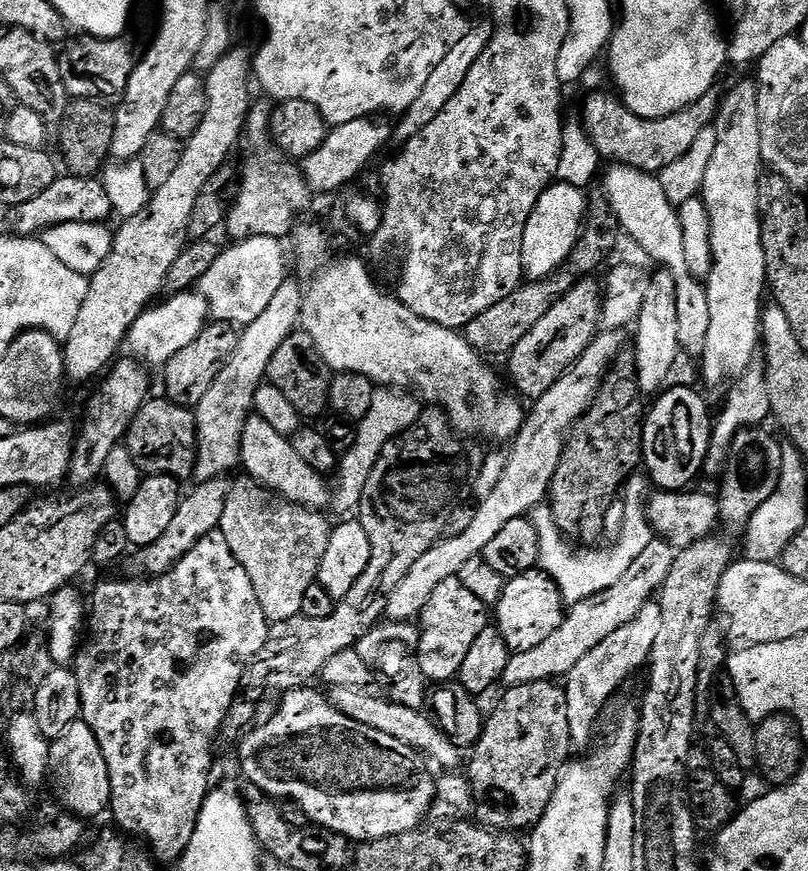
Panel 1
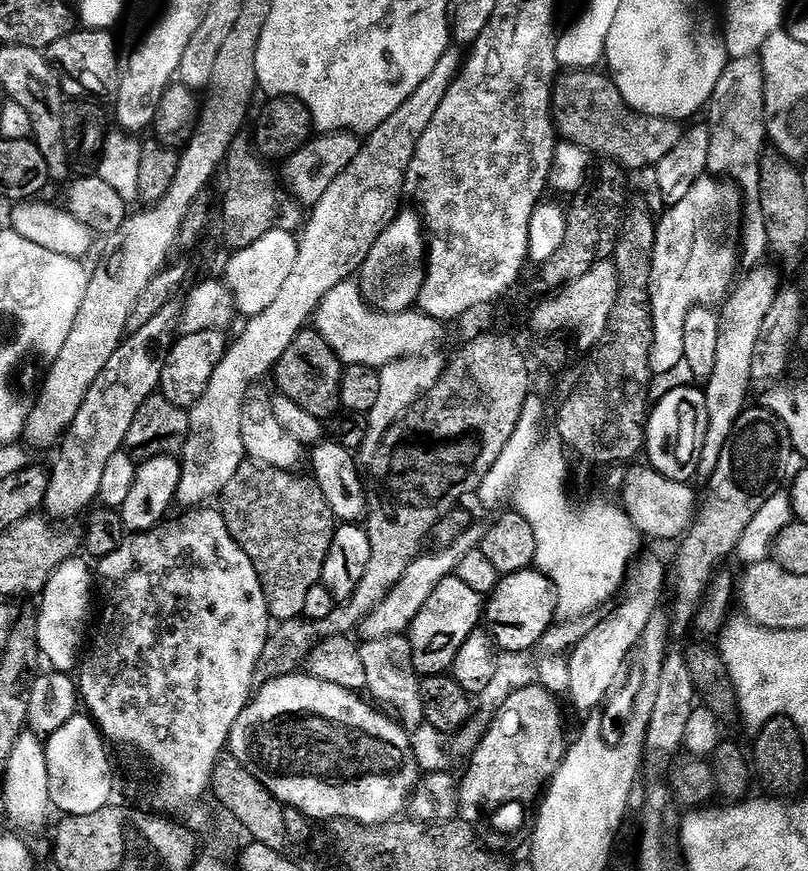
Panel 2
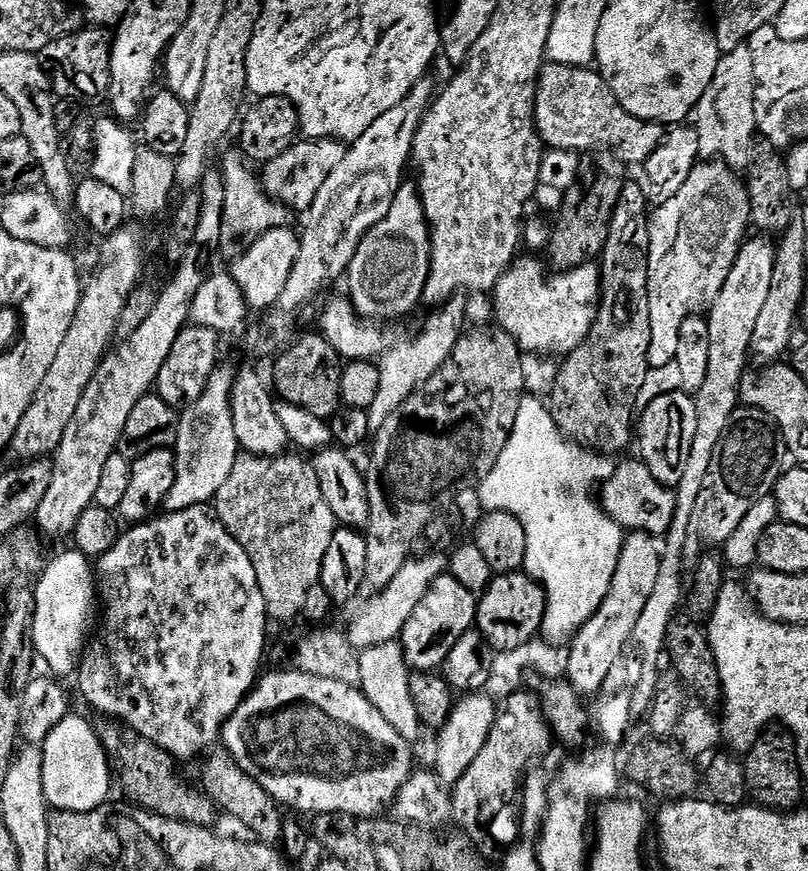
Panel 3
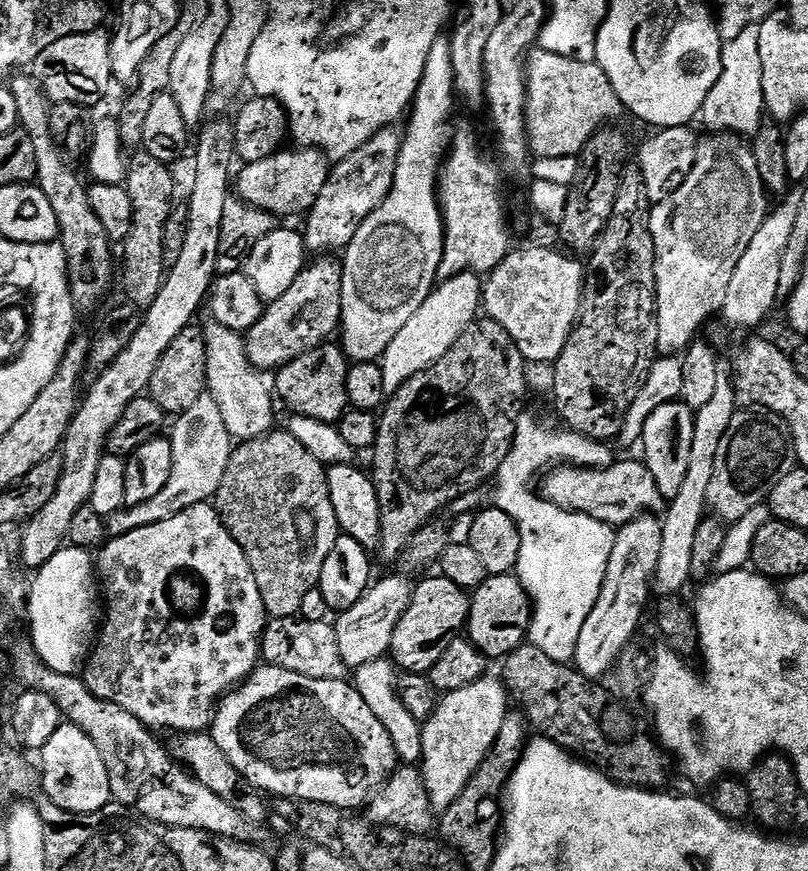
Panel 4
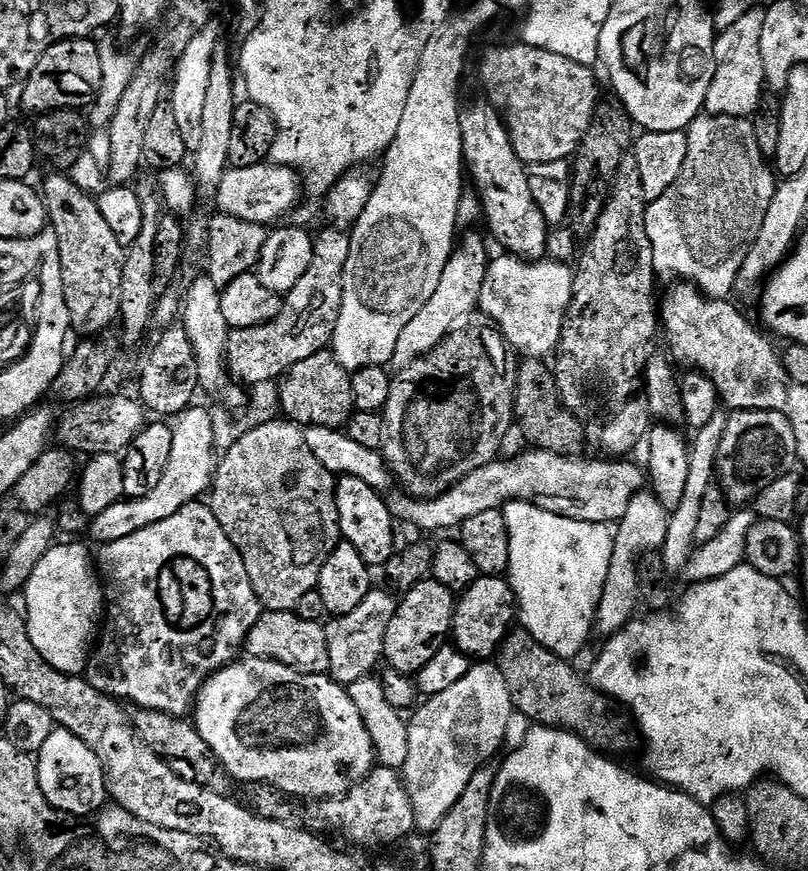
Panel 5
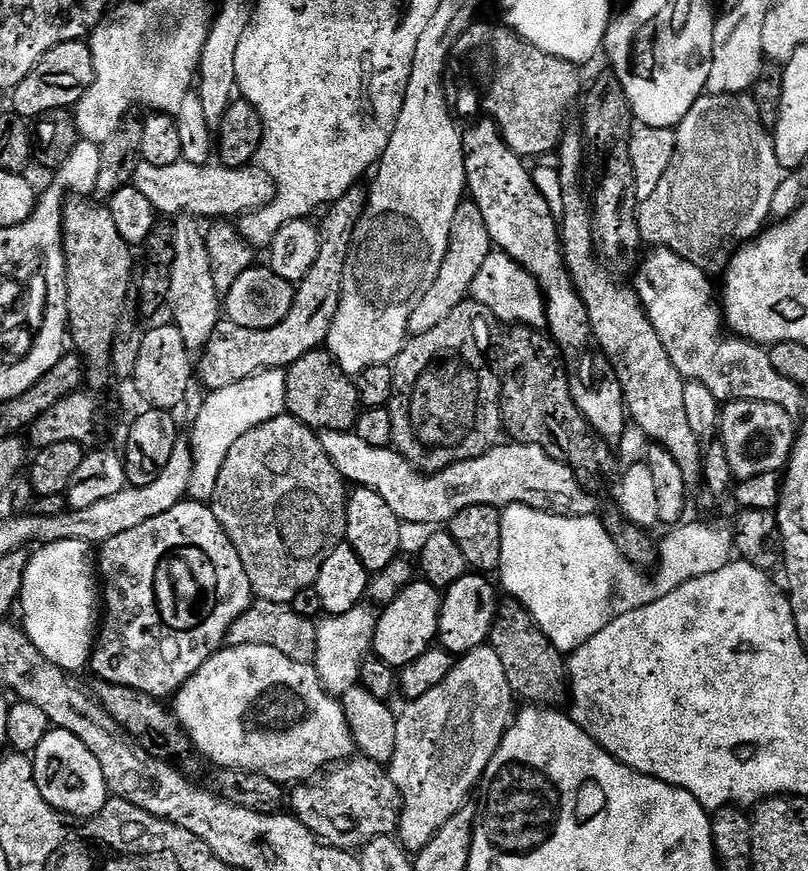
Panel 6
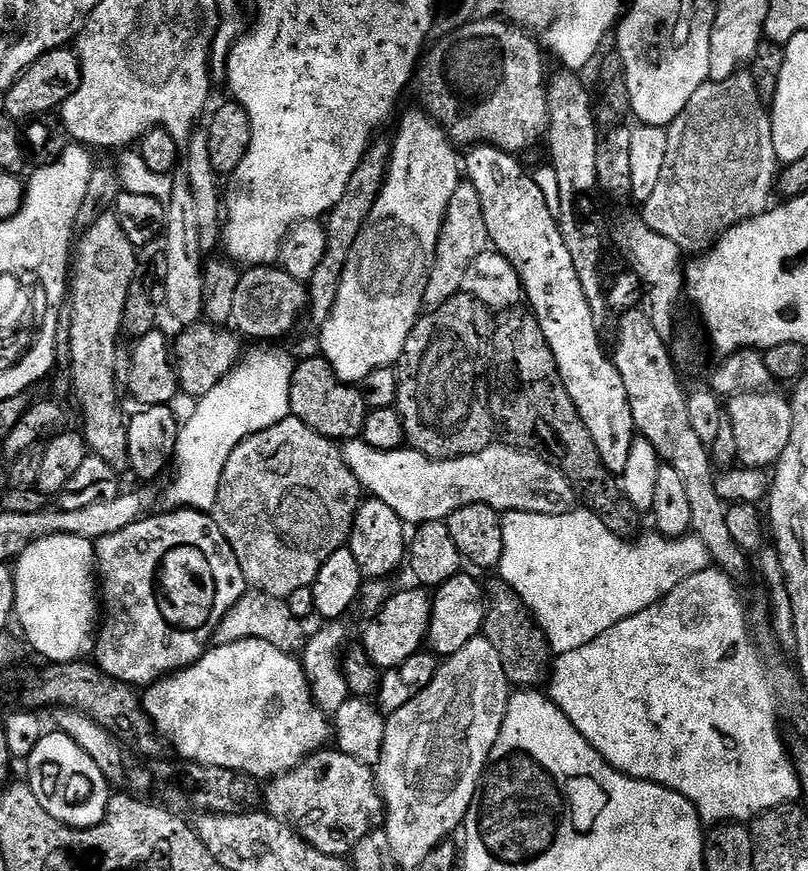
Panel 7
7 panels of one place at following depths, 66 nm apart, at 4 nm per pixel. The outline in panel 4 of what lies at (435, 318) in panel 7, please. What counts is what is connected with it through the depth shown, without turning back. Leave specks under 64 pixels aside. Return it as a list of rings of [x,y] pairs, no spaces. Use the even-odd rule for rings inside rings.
[[[484,318],[477,323],[471,324],[462,334],[462,338],[458,338],[458,342],[454,342],[454,346],[450,346],[450,350],[446,354],[442,354],[442,358],[438,358],[438,362],[434,362],[434,366],[414,374],[414,378],[410,378],[399,390],[391,393],[390,399],[385,403],[382,415],[379,417],[380,429],[376,439],[376,447],[371,453],[371,456],[373,456],[370,475],[378,492],[378,506],[382,514],[379,555],[384,555],[386,559],[392,560],[392,562],[399,561],[406,542],[410,542],[410,538],[423,524],[429,523],[433,517],[440,514],[440,511],[447,504],[455,505],[461,496],[471,493],[473,491],[471,488],[476,487],[483,480],[491,481],[496,473],[500,471],[506,454],[512,449],[512,439],[516,436],[516,423],[518,423],[525,411],[524,391],[528,388],[528,380],[524,377],[524,368],[526,368],[526,361],[519,352],[518,346],[511,340],[510,334],[498,322]]]

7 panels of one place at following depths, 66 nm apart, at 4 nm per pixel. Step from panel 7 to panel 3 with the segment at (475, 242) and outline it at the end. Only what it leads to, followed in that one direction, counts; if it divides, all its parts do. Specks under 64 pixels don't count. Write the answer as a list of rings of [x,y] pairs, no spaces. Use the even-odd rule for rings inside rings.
[[[453,299],[439,310],[433,311],[436,313],[425,322],[424,329],[413,340],[408,340],[397,348],[396,345],[389,347],[379,361],[382,386],[378,386],[378,398],[374,398],[374,406],[368,412],[373,429],[379,430],[386,422],[386,418],[393,416],[406,402],[408,395],[416,391],[420,385],[425,384],[444,365],[446,358],[450,358],[454,346],[465,331],[464,304],[460,300],[463,299]]]

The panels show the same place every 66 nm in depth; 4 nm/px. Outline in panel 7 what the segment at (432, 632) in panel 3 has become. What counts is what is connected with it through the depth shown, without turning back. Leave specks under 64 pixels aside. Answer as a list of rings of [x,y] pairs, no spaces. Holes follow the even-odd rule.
[[[415,587],[408,588],[405,592],[393,591],[392,597],[371,617],[372,621],[364,628],[362,645],[369,658],[381,670],[406,662],[406,658],[425,647],[432,617],[432,596],[423,587]]]

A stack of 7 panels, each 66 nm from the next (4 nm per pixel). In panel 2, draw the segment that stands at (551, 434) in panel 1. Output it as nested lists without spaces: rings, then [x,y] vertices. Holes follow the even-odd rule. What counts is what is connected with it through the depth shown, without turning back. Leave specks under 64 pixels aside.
[[[473,526],[466,529],[462,538],[458,538],[458,542],[454,542],[449,548],[432,550],[429,556],[427,554],[417,556],[416,561],[406,570],[406,574],[402,574],[402,578],[396,583],[394,590],[390,590],[390,594],[369,614],[368,619],[362,625],[363,631],[372,632],[368,634],[376,638],[407,633],[408,629],[412,627],[414,618],[418,618],[418,610],[422,610],[422,606],[426,606],[426,598],[430,598],[430,594],[434,594],[438,582],[442,582],[447,576],[455,573],[458,562],[462,562],[462,558],[467,552],[479,548],[484,534],[483,527]]]

